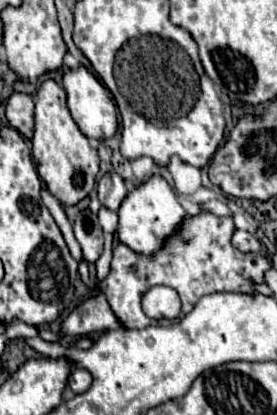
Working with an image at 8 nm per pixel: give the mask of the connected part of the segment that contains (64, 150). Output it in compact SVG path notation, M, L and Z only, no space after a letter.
M52 78L42 82L34 96L34 136L32 136L32 156L38 166L40 178L46 182L48 190L62 204L78 204L90 194L98 174L98 152L90 146L88 138L80 132L78 124L70 116L66 106L66 92Z

